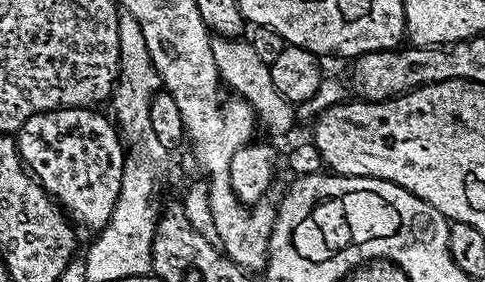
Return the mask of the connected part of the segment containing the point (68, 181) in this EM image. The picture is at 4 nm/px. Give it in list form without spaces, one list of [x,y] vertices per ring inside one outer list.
[[[94,108],[46,110],[42,114],[33,114],[16,134],[19,153],[34,177],[49,191],[63,211],[72,215],[75,223],[83,222],[84,225],[91,226],[94,232],[109,224],[121,196],[122,178],[128,169],[122,142],[118,139],[113,124],[104,115],[97,114],[98,112]]]

